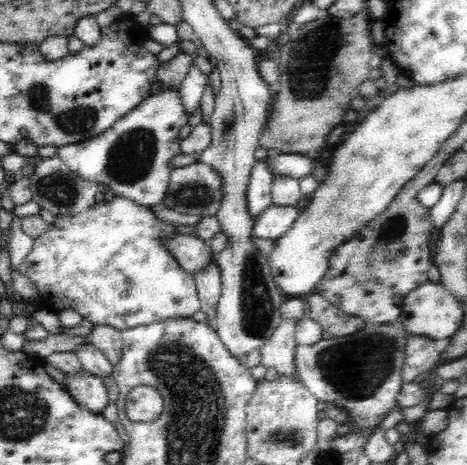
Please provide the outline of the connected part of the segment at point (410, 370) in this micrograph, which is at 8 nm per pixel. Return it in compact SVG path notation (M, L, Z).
M410 335L404 350L406 357L401 373L403 382L418 381L425 373L432 373L441 363L440 356L448 342L449 339L432 340L427 336Z

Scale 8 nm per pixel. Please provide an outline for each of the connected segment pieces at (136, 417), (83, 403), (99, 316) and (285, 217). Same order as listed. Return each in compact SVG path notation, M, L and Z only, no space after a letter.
M136 386L126 399L127 418L134 422L156 420L162 414L164 399L156 388Z
M85 370L66 375L67 383L64 388L70 396L74 397L76 402L88 412L102 414L109 403L104 382Z
M114 196L112 201L96 203L92 208L88 208L88 210L84 210L84 212L70 214L70 216L56 217L57 219L49 225L46 232L36 238L32 251L20 265L19 273L24 275L28 282L34 282L36 289L38 289L42 297L46 296L46 298L52 298L57 312L65 308L73 308L77 310L84 319L93 322L94 325L108 325L120 331L126 330L126 328L150 324L150 322L160 322L160 320L166 320L166 318L190 318L200 310L201 302L197 293L194 274L187 273L180 267L180 264L168 253L165 246L164 236L172 236L172 234L175 234L177 225L164 223L164 221L154 215L154 211L152 211L150 207L136 204L129 198Z
M273 202L254 220L253 236L274 242L292 228L299 214L300 210L294 206L282 206Z

